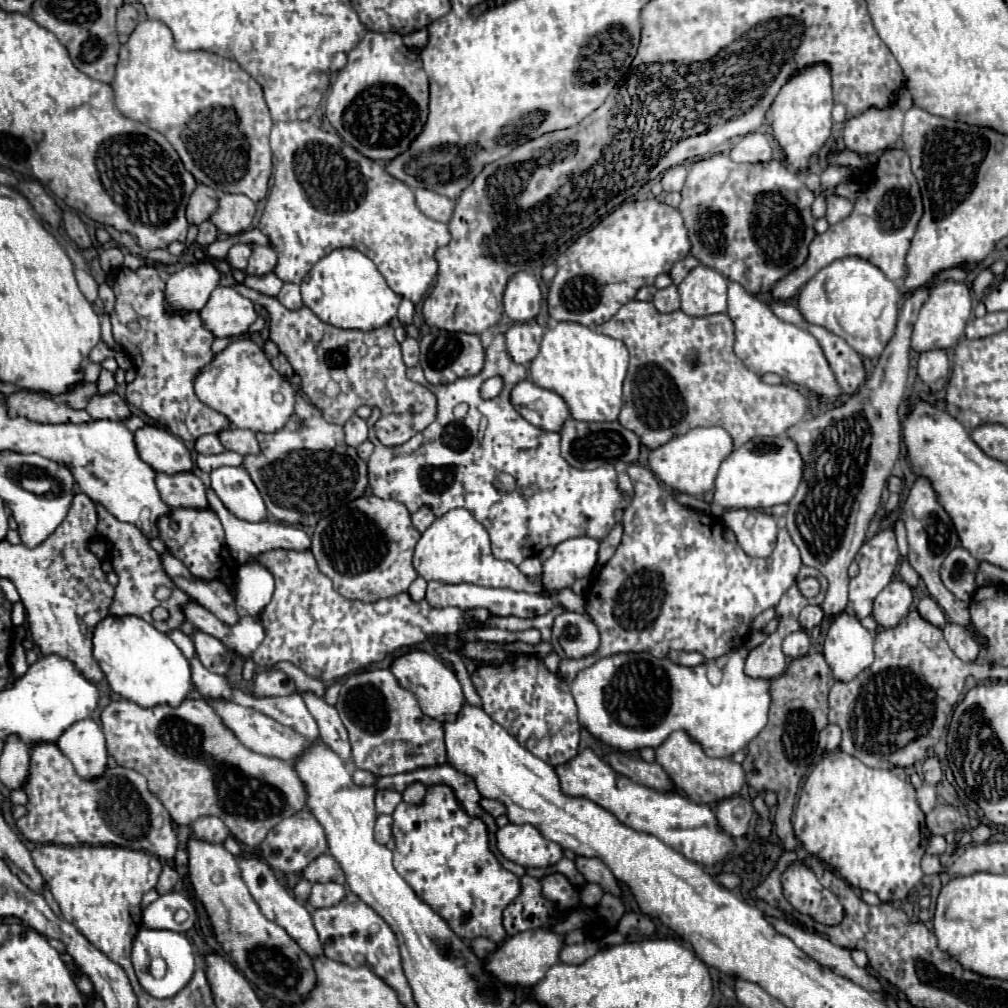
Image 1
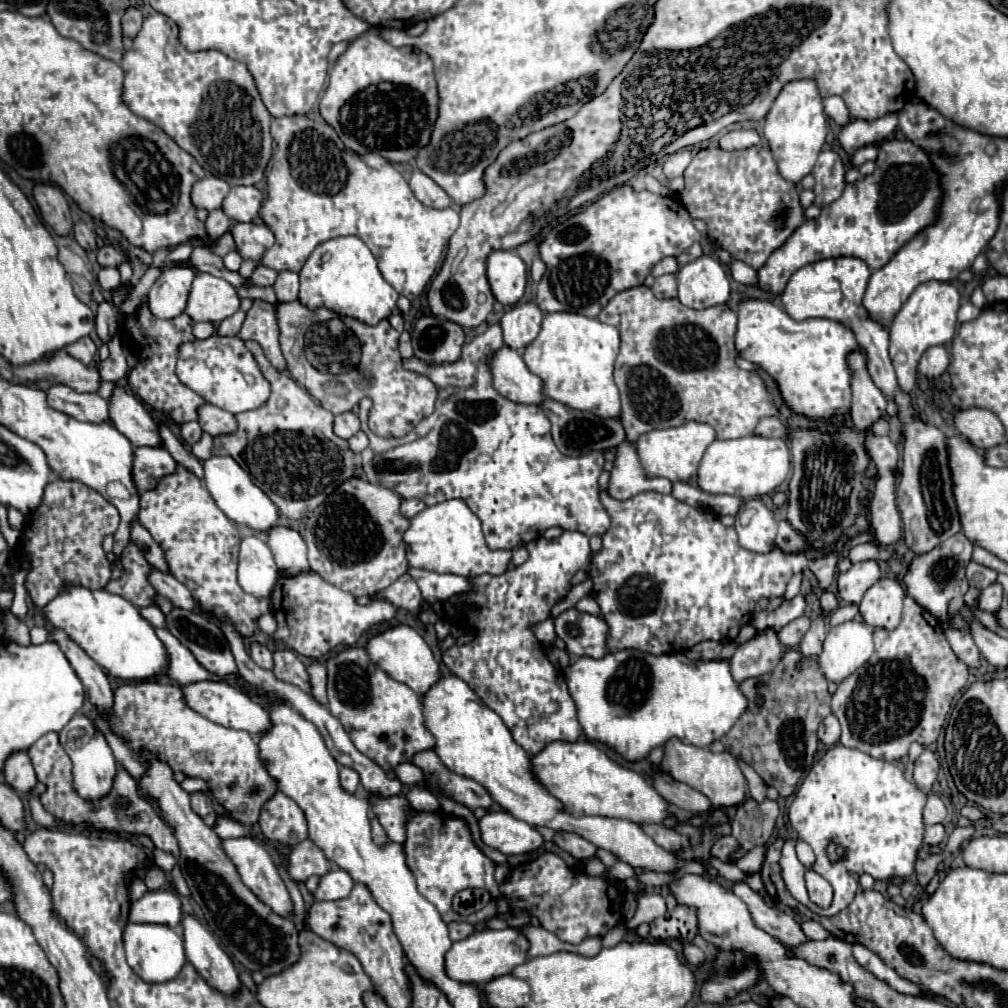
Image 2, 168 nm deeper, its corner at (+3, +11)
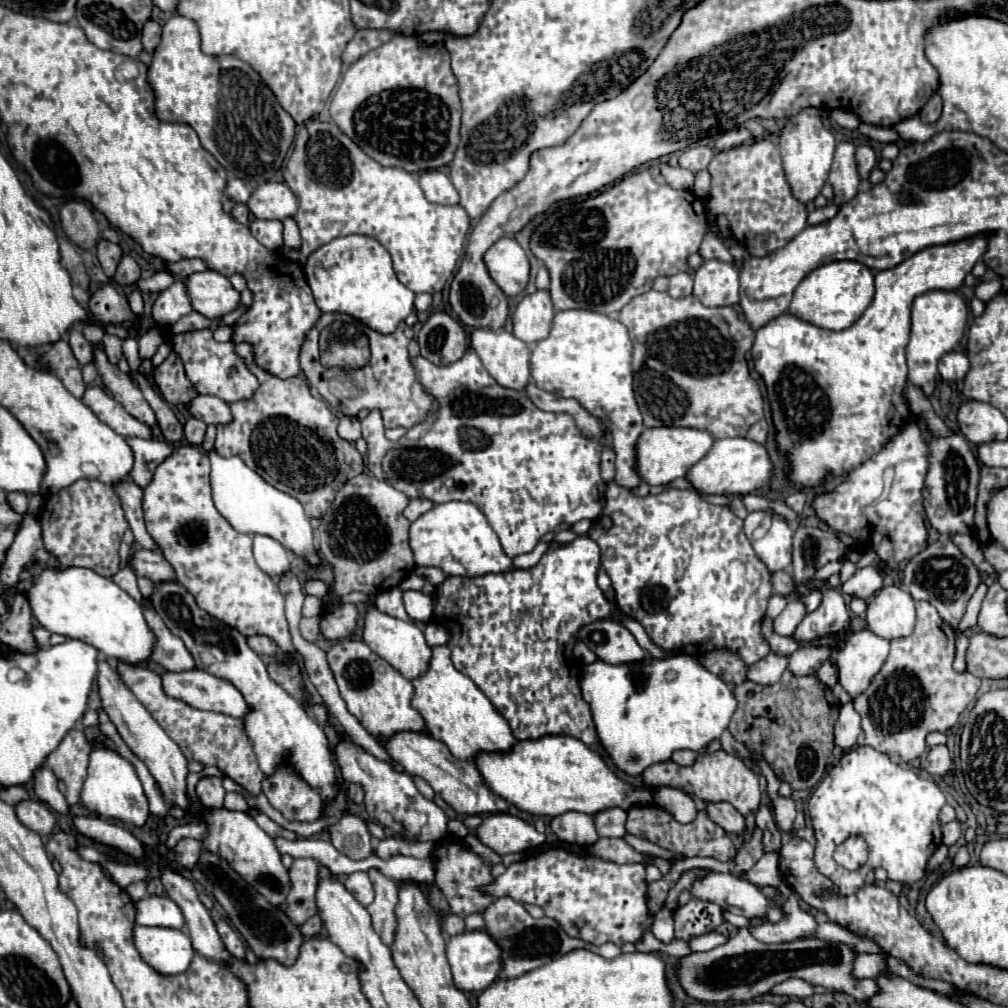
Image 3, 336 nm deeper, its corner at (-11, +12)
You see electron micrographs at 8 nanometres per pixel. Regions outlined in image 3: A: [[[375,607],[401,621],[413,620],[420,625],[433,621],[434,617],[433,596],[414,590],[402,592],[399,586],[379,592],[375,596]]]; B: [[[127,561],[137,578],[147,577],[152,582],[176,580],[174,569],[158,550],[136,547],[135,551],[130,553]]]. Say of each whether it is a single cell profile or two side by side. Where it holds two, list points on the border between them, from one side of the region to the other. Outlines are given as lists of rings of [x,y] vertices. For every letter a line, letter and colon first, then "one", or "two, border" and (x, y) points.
A: two, border (403, 592), (403, 606), (409, 619)
B: one

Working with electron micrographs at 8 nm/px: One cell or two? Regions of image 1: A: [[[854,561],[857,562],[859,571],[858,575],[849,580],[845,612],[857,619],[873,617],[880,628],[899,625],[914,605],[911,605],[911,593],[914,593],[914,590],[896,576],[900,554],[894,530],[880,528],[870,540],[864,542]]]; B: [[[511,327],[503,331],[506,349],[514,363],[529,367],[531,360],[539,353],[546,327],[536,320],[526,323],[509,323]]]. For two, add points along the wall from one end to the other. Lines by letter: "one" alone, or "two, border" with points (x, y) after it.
A: two, border (896, 576), (872, 600), (870, 616)
B: one

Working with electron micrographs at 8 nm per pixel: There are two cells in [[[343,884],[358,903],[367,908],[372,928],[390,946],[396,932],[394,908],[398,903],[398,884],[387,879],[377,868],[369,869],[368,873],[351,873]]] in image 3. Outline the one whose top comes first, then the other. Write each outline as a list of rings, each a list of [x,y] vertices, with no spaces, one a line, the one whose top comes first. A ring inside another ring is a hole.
[[[377,868],[369,869],[368,874],[375,889],[375,899],[367,908],[372,928],[390,946],[396,932],[394,908],[398,903],[398,884],[387,879]]]
[[[367,872],[351,873],[343,882],[346,889],[354,895],[358,903],[368,908],[375,899],[375,889]]]

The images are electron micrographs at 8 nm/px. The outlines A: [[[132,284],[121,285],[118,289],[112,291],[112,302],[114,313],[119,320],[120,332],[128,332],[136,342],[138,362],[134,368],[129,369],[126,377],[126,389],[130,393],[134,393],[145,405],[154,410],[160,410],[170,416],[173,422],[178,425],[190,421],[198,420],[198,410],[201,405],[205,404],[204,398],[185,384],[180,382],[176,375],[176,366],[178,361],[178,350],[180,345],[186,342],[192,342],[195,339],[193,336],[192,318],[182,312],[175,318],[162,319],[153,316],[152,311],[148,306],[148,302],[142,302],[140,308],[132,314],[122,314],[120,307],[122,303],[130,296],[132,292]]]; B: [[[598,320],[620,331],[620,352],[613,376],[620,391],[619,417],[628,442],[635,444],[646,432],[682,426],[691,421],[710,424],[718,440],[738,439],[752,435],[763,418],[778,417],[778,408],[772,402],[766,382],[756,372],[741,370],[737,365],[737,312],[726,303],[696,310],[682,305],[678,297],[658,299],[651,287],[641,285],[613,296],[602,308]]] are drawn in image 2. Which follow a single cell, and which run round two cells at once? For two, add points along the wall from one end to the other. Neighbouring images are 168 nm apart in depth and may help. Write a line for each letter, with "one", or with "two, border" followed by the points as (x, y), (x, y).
A: one
B: one

